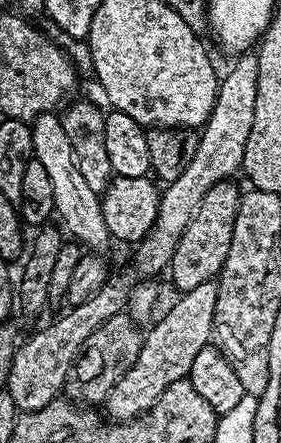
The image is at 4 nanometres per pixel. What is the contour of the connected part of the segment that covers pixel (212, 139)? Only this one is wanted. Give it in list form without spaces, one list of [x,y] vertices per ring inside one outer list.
[[[245,52],[237,56],[234,65],[230,71],[219,80],[216,101],[213,103],[212,113],[206,124],[203,124],[199,132],[198,143],[195,156],[192,157],[191,164],[176,179],[176,181],[167,184],[161,195],[159,196],[156,221],[153,223],[152,229],[146,235],[141,243],[135,246],[134,257],[136,261],[136,271],[140,275],[156,275],[162,274],[169,268],[172,255],[175,252],[176,245],[179,243],[180,237],[183,236],[184,229],[188,227],[196,209],[200,205],[200,201],[204,199],[208,190],[216,184],[220,184],[234,177],[234,173],[238,173],[242,168],[244,159],[245,146],[248,143],[248,136],[252,133],[253,118],[256,111],[256,89],[259,83],[259,61],[257,54],[253,52]]]

